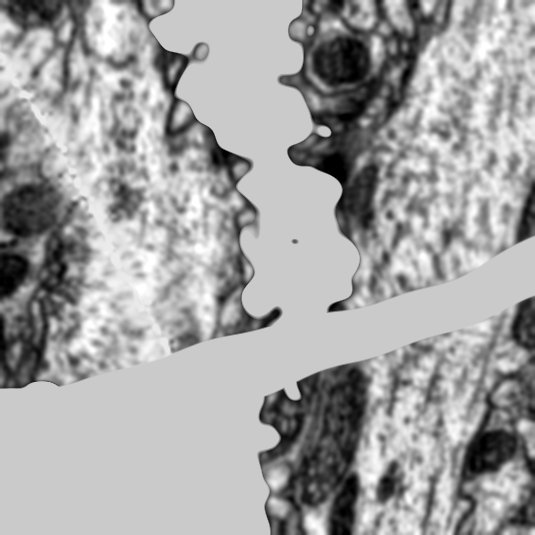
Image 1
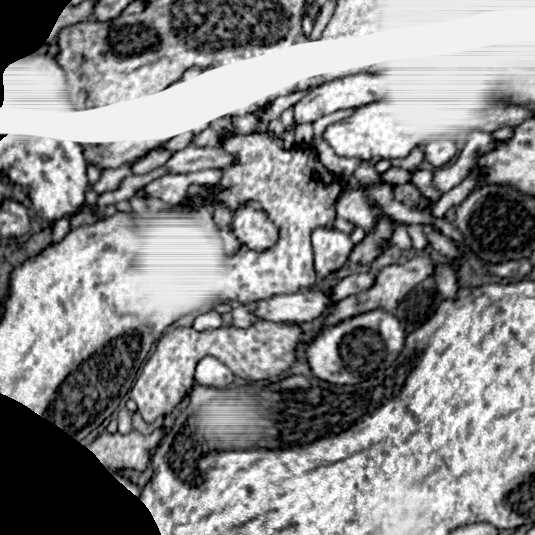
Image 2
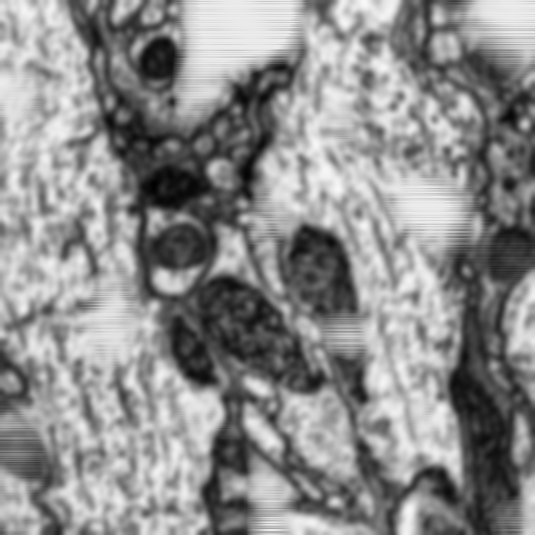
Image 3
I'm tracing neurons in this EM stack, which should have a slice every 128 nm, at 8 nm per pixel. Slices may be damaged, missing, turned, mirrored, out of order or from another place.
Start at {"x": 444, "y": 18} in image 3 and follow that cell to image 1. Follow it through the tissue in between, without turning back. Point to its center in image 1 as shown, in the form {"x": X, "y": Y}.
{"x": 65, "y": 34}

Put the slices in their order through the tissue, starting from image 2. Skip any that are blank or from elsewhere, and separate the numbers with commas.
2, 1, 3

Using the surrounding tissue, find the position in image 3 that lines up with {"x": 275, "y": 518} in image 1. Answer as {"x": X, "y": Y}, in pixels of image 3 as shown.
{"x": 261, "y": 425}

